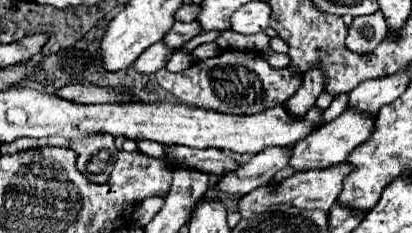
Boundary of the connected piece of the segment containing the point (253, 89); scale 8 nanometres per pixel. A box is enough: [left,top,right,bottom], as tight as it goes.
[156,50,302,116]

